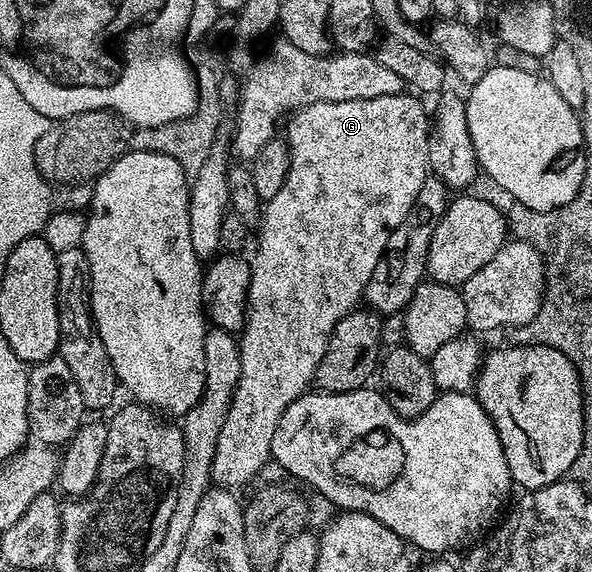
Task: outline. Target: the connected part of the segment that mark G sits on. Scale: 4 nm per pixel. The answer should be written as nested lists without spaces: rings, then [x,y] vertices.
[[[402,91],[393,95],[383,95],[375,99],[359,99],[358,101],[320,101],[314,105],[306,105],[304,109],[298,109],[288,118],[289,137],[289,174],[283,183],[283,191],[275,195],[264,206],[259,222],[261,229],[261,246],[257,254],[251,257],[249,270],[249,307],[245,319],[245,327],[239,334],[241,347],[241,370],[239,371],[239,383],[233,396],[231,407],[227,411],[227,419],[223,423],[223,431],[219,431],[219,443],[217,454],[213,460],[213,474],[211,481],[214,486],[230,491],[240,490],[240,485],[245,485],[265,464],[269,461],[269,452],[273,449],[273,440],[277,437],[277,428],[281,425],[281,416],[288,414],[297,397],[303,396],[314,384],[317,376],[317,368],[327,351],[329,337],[335,331],[335,323],[343,319],[352,309],[362,304],[365,288],[379,263],[379,259],[385,253],[387,239],[391,239],[391,231],[407,219],[407,215],[417,203],[419,187],[423,187],[426,177],[430,176],[429,167],[429,130],[431,117],[417,101],[416,96]]]

